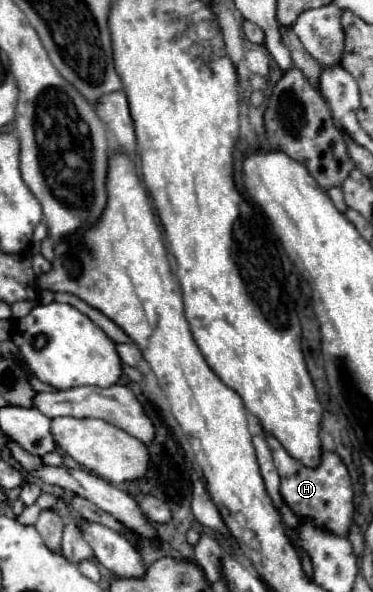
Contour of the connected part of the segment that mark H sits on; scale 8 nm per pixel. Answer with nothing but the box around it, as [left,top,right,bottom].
[265,432,353,536]

